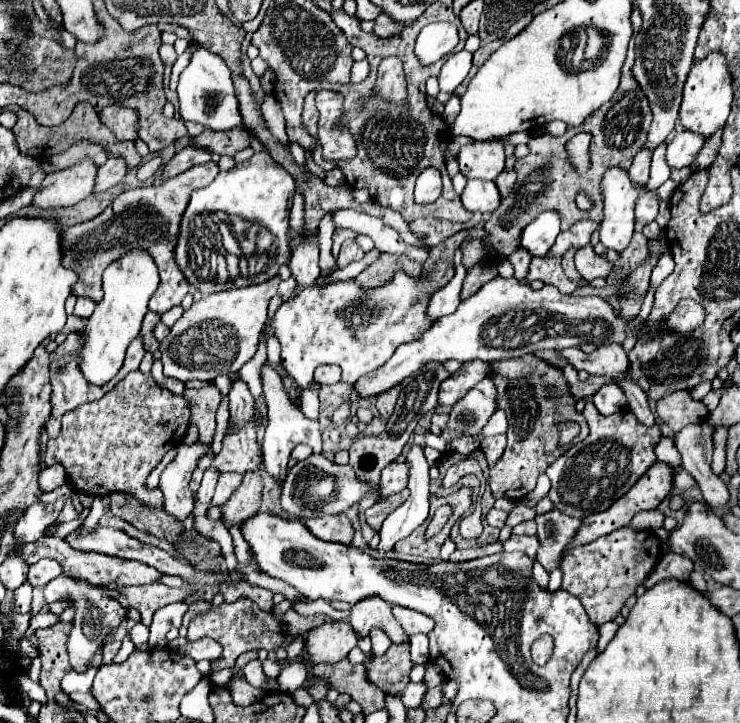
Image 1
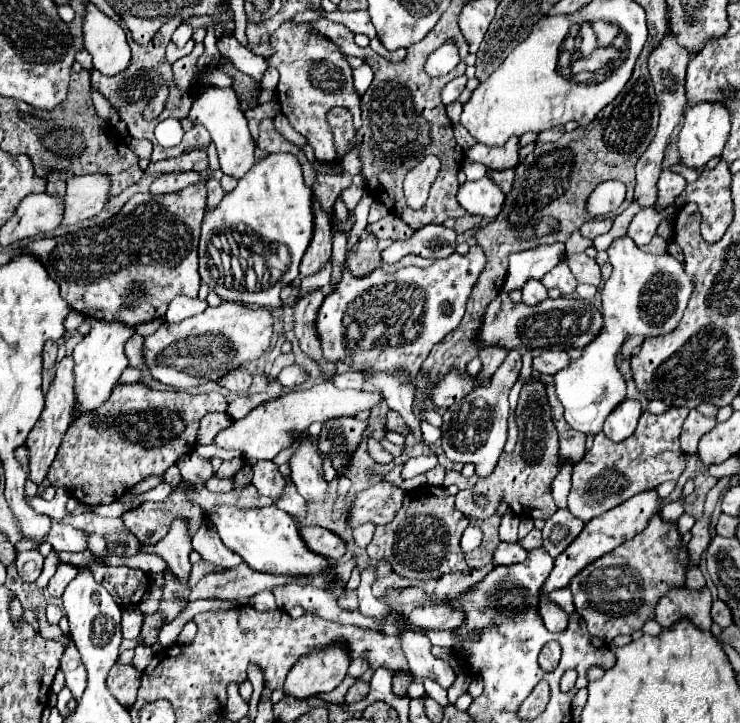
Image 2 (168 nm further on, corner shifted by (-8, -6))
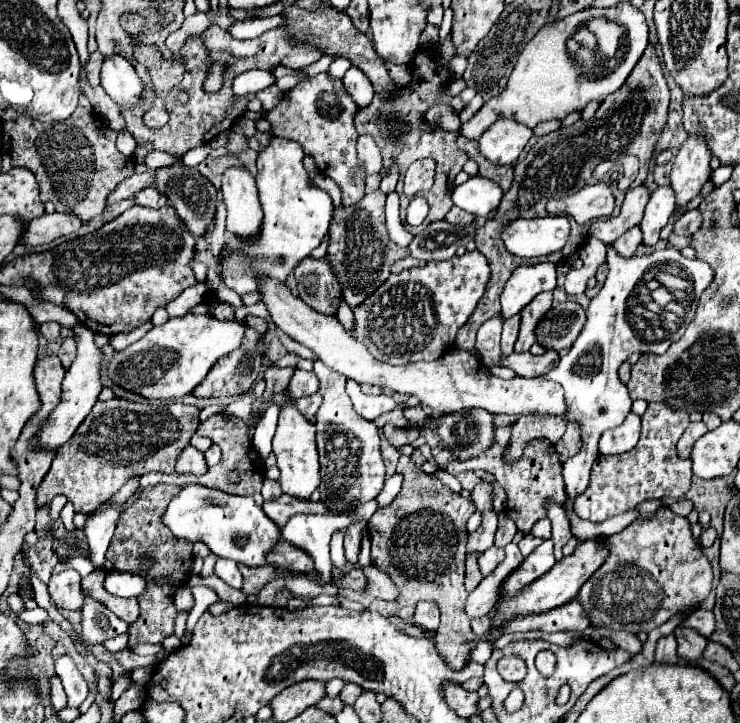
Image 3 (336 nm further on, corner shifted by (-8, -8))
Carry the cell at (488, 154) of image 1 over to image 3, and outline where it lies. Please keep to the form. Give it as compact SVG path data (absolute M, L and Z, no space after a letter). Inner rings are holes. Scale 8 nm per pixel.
M496 120L480 136L480 152L494 164L516 164L520 152L528 144L532 130L516 120Z

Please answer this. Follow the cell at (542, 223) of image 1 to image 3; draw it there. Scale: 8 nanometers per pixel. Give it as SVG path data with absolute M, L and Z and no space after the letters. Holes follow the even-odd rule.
M542 262L536 266L520 266L506 282L502 292L502 320L518 314L524 304L530 304L540 292L548 292L556 288L556 266L550 262Z

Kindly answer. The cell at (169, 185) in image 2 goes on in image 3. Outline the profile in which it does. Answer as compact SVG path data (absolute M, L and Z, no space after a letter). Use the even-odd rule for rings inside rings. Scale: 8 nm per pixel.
M150 186L150 188L144 188L140 194L134 196L134 204L146 206L146 208L162 208L162 206L166 206L166 200L164 200L164 196L160 196L160 192L156 192Z

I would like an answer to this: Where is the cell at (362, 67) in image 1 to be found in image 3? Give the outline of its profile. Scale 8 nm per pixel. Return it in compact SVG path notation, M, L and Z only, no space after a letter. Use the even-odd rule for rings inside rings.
M350 68L344 78L344 88L346 92L352 96L352 100L356 102L358 108L366 108L372 104L372 98L374 98L374 92L372 92L372 84L370 80L364 76L364 72L360 72L358 68Z

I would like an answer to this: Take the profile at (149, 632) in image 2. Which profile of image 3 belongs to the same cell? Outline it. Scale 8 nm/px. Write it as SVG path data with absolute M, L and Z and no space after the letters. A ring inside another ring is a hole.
M156 484L148 486L140 492L140 498L128 506L120 518L120 524L116 526L114 538L110 542L110 548L106 552L104 570L106 572L128 572L128 574L140 574L146 580L146 592L138 596L140 602L140 618L136 624L128 630L128 642L130 646L148 642L148 644L160 644L166 636L174 634L174 620L176 620L176 608L174 608L174 594L178 588L186 586L190 580L190 568L192 568L192 542L176 540L176 536L170 536L168 528L160 524L160 516L164 514L164 508L168 506L168 500L178 492L178 486L172 484ZM150 558L152 566L142 572L140 560Z

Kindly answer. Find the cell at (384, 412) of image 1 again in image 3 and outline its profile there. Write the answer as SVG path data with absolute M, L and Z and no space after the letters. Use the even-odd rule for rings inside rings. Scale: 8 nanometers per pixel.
M386 424L386 426L382 428L382 432L384 432L386 440L388 440L394 448L400 448L400 446L404 446L404 444L412 444L412 442L420 436L418 430L398 430L398 428L394 428L392 424Z

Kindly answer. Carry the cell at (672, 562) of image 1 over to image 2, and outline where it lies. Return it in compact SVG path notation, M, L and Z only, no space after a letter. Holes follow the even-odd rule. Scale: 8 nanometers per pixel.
M686 586L670 588L656 604L656 622L660 626L670 626L678 618L690 618L698 628L708 630L712 624L710 616L710 590L690 590Z

